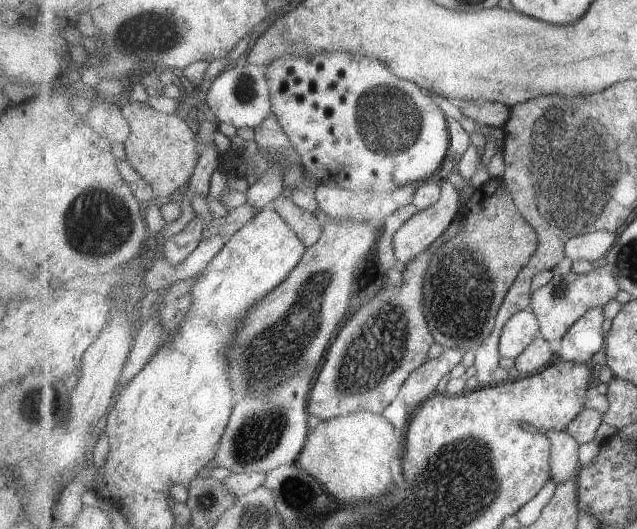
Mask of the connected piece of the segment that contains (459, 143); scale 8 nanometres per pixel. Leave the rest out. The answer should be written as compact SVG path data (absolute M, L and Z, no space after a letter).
M449 118L450 129L450 148L449 157L445 158L445 167L441 167L441 171L437 172L437 177L432 176L431 181L443 186L449 175L453 171L457 171L459 165L459 157L469 149L472 141L470 140L470 133L455 119Z

